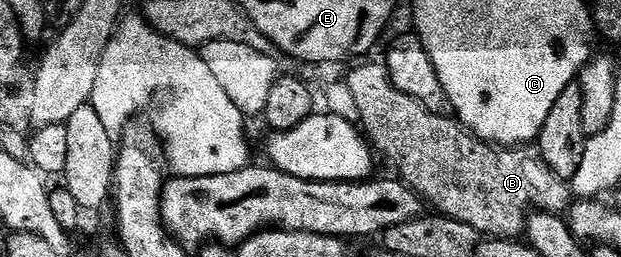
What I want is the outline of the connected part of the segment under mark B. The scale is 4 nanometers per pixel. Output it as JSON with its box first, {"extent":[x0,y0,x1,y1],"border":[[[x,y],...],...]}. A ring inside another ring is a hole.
{"extent":[344,64,572,239],"border":[[[385,64],[358,65],[350,74],[345,74],[344,80],[348,91],[352,91],[360,129],[367,142],[381,160],[383,157],[398,172],[395,173],[397,180],[417,193],[429,208],[431,205],[435,214],[451,217],[490,239],[518,239],[525,234],[526,218],[532,211],[562,215],[569,210],[572,194],[568,182],[551,171],[537,148],[529,144],[503,147],[480,140],[463,129],[453,116],[428,111],[416,103],[416,99],[404,95],[404,91],[396,91],[388,79]]]}

